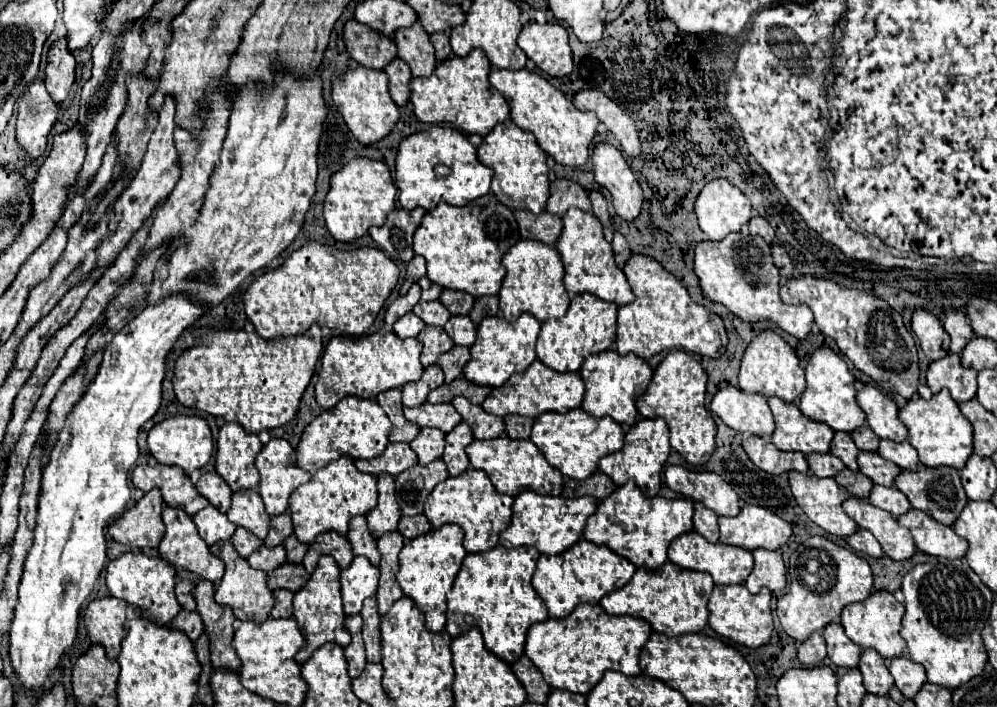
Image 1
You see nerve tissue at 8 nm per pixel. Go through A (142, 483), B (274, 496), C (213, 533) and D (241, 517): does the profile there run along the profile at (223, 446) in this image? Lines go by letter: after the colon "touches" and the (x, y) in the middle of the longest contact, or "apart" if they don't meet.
A: apart
B: touches (256, 468)
C: apart
D: touches (244, 488)

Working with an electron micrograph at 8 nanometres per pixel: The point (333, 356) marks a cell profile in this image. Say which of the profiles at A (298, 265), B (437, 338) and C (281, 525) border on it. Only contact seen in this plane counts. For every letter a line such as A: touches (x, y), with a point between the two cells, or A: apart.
A: touches (354, 335)
B: touches (421, 352)
C: apart

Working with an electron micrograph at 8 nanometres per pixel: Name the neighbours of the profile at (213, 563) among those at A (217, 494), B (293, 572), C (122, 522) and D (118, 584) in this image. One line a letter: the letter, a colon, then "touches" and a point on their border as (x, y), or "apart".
A: apart
B: apart
C: touches (164, 526)
D: touches (167, 560)

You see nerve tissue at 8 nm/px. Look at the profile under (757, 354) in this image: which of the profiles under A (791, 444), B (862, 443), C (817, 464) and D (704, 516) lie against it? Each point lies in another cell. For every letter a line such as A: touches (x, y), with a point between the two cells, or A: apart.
A: touches (782, 398)
B: apart
C: apart
D: apart

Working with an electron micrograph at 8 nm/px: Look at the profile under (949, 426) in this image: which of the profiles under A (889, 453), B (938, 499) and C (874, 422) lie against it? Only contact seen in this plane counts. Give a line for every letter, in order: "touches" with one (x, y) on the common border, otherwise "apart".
A: touches (915, 450)
B: touches (939, 465)
C: touches (903, 424)

